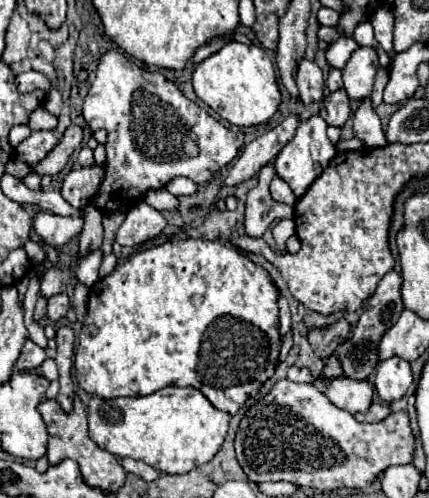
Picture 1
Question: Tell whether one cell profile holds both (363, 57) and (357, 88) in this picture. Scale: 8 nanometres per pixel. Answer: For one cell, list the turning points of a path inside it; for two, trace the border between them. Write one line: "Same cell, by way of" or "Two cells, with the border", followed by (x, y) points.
Same cell, by way of (358, 73)

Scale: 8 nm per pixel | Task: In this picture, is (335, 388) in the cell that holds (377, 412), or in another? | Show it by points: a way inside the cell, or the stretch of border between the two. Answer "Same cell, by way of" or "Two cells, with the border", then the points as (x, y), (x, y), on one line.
Two cells, with the border (354, 416), (356, 413), (365, 413), (370, 408), (370, 405), (373, 402)

